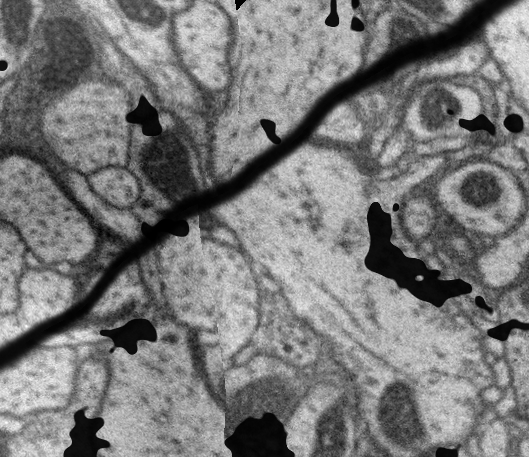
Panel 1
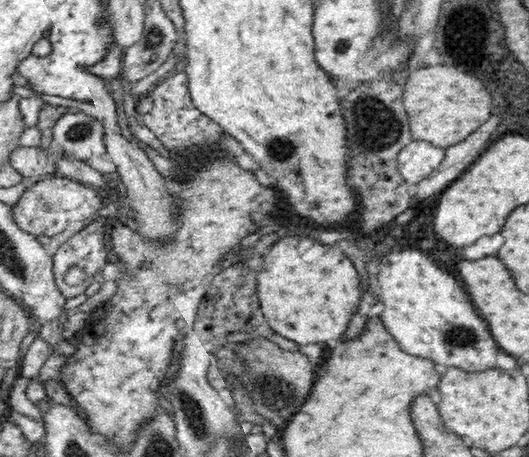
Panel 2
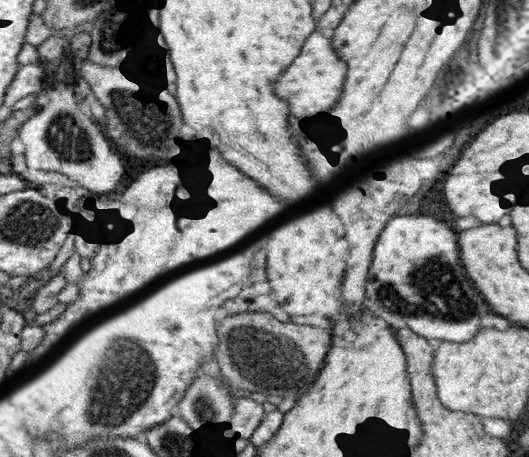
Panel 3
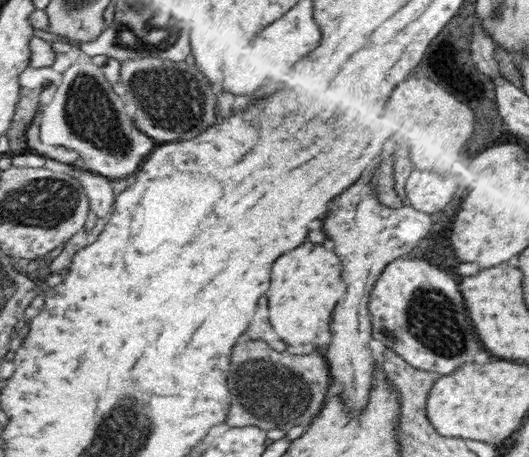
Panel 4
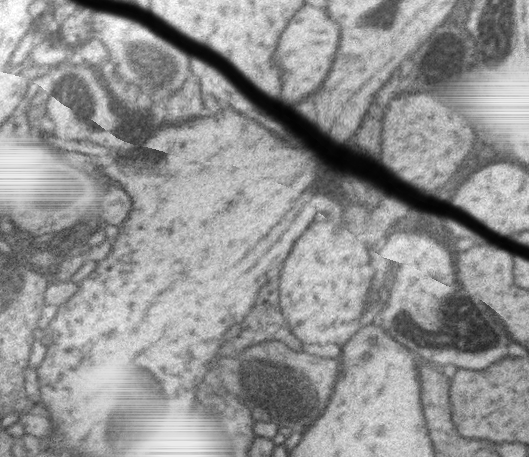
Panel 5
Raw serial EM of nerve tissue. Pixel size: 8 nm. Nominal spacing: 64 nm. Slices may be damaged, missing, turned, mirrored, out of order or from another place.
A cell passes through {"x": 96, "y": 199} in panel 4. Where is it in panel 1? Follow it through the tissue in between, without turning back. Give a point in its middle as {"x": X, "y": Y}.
{"x": 416, "y": 214}

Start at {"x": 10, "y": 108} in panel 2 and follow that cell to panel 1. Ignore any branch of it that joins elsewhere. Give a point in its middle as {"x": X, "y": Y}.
{"x": 527, "y": 138}

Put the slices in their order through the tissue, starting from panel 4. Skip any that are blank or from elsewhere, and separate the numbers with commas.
4, 3, 5, 1, 2

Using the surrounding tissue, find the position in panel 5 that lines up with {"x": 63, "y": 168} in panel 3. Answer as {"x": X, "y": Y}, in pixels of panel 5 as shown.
{"x": 89, "y": 138}

